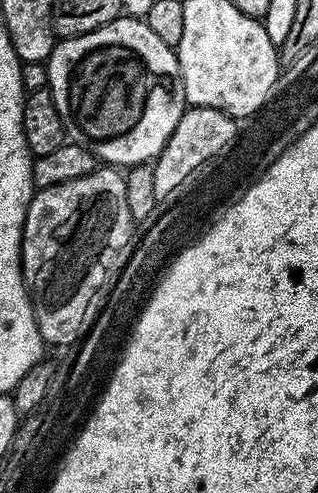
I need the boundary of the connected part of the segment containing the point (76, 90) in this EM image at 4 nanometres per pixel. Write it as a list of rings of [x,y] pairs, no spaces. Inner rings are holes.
[[[121,16],[112,22],[106,23],[105,26],[98,28],[94,32],[86,32],[82,36],[74,36],[73,38],[57,41],[46,65],[48,67],[47,89],[51,90],[54,96],[54,104],[58,108],[58,116],[62,116],[62,124],[64,125],[67,141],[86,148],[101,163],[107,164],[109,167],[131,168],[151,163],[162,152],[166,140],[170,140],[170,132],[174,132],[178,120],[184,115],[186,103],[184,101],[184,85],[180,79],[180,60],[177,51],[171,46],[162,44],[162,40],[158,40],[158,36],[154,36],[154,32],[150,32],[147,21],[139,18]]]

